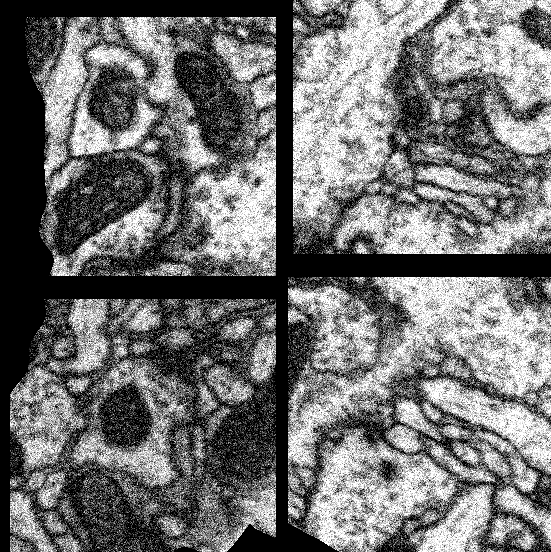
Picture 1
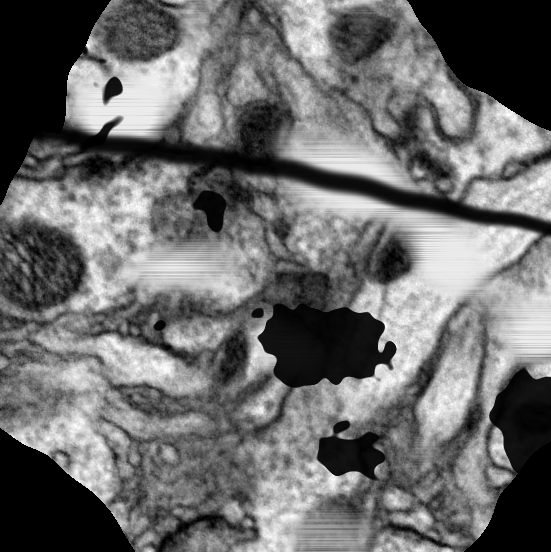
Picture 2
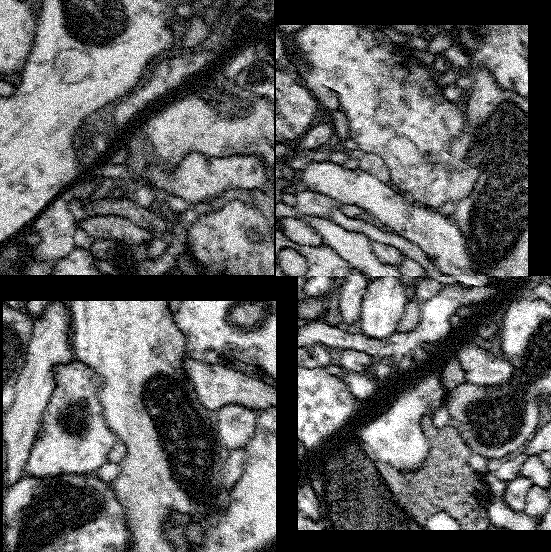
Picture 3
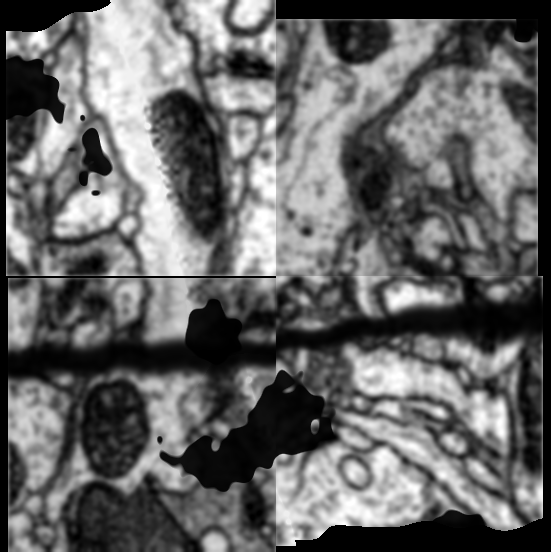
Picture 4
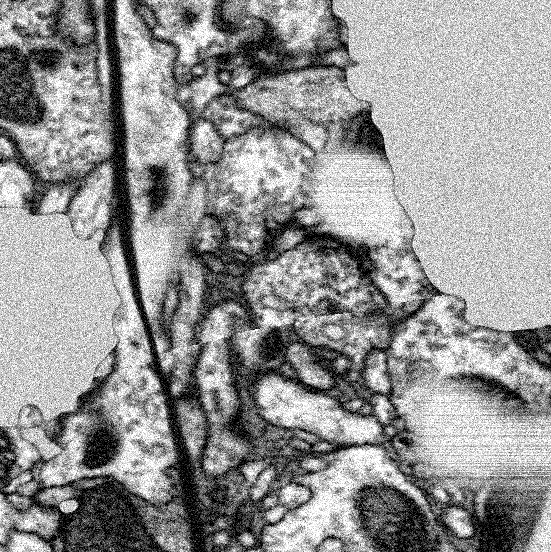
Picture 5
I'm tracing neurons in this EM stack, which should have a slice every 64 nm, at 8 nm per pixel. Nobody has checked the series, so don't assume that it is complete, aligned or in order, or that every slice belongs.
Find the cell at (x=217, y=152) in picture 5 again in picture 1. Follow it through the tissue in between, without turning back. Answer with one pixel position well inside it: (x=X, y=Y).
(x=270, y=90)

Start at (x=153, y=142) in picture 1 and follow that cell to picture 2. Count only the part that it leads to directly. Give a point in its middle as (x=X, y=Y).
(x=455, y=325)

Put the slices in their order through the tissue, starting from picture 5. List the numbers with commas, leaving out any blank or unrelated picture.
5, 2, 4, 3, 1

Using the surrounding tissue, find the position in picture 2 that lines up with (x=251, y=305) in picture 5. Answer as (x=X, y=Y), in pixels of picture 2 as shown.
(x=257, y=293)

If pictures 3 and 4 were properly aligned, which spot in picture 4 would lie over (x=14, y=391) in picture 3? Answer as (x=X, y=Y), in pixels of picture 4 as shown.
(x=33, y=147)

